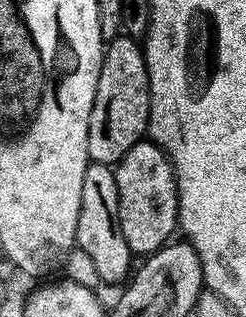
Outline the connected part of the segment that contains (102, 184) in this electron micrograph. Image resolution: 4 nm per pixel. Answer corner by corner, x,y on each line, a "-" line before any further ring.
90,164
84,171
84,191
80,195
80,219
76,227
77,248
88,252
93,260
99,279
125,282
131,276
130,260
132,254
128,243
124,243
124,231
120,231
120,207
116,195
114,170
109,165

